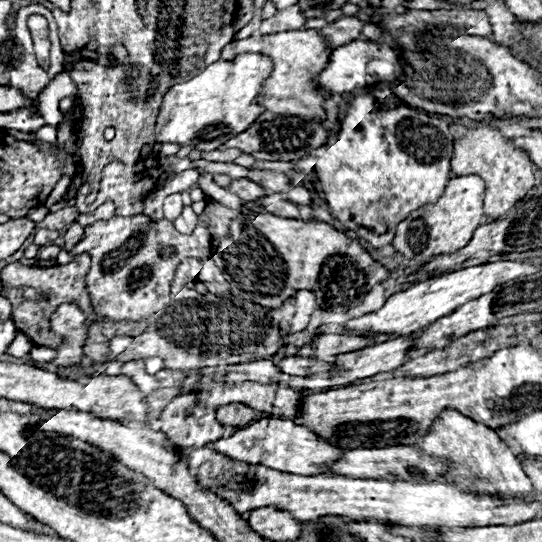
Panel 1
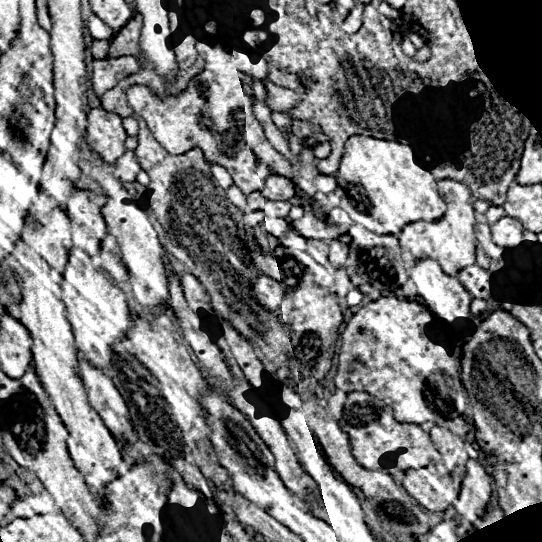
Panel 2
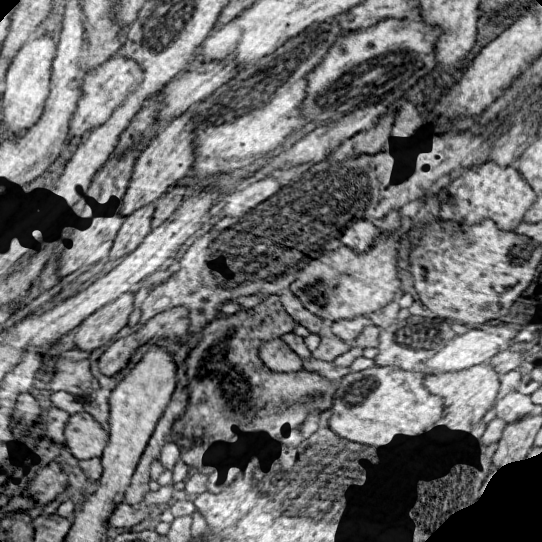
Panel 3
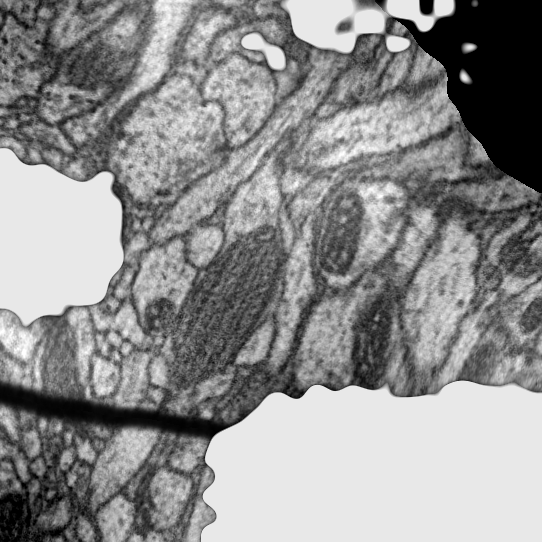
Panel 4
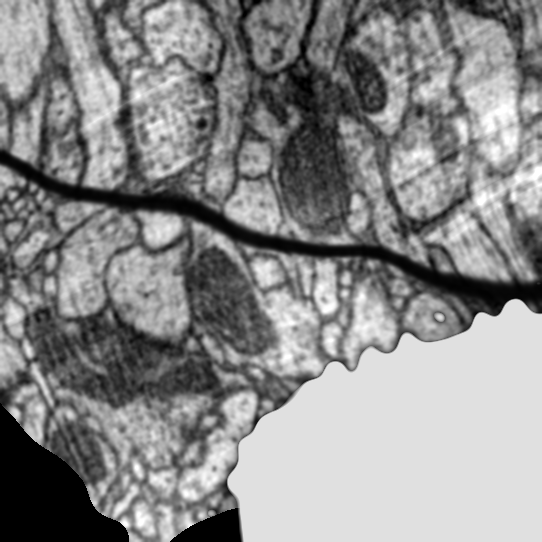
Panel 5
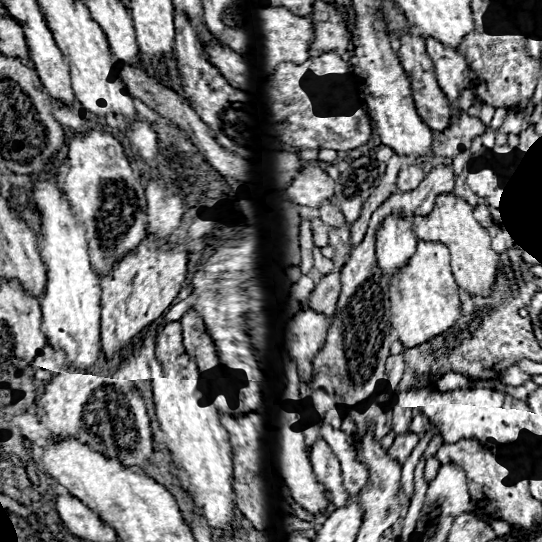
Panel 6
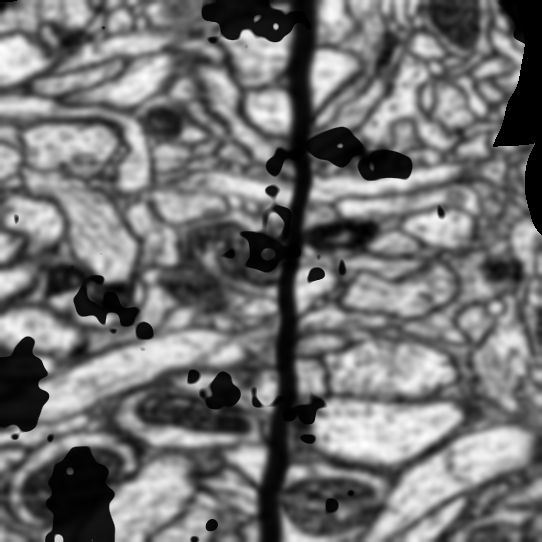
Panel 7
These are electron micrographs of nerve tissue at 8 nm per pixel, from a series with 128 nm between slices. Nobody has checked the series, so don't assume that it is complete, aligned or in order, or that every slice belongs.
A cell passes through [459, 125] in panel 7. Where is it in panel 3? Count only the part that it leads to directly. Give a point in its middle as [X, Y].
[284, 504]

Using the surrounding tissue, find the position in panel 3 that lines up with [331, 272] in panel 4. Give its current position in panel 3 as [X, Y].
[299, 114]

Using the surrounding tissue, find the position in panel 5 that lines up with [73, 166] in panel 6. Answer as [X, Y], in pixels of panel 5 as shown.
[458, 42]

